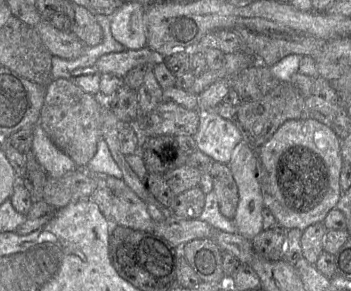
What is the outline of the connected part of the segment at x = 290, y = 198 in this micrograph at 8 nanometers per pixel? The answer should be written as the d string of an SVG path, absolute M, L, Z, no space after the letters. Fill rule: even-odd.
M293 145L279 157L276 169L277 185L286 206L294 211L310 211L317 206L329 187L329 174L323 159L310 148Z

